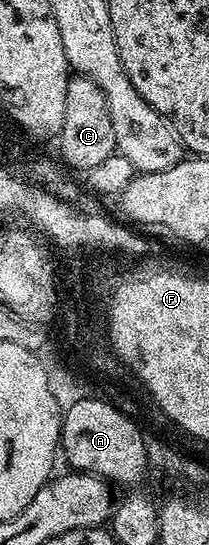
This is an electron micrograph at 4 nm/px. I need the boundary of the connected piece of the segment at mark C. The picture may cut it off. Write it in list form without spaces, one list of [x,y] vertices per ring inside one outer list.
[[[74,76],[67,84],[64,96],[64,124],[62,131],[56,135],[57,142],[58,150],[62,153],[61,161],[74,172],[87,172],[116,152],[116,136],[112,134],[108,100],[104,100],[104,92],[100,92],[100,88],[96,88],[90,78]]]

